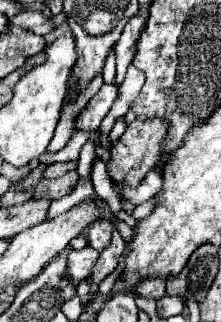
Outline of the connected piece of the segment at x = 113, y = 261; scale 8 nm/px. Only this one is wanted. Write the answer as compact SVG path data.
M112 218L114 231L112 233L110 246L104 248L104 250L100 252L100 258L98 258L96 266L92 268L92 276L90 276L90 280L92 280L94 284L100 284L110 272L114 272L114 268L116 268L116 264L118 264L118 258L120 258L120 254L122 254L124 248L126 248L126 244L124 244L124 240L122 240L122 236L120 236L116 224L118 224L118 220Z

